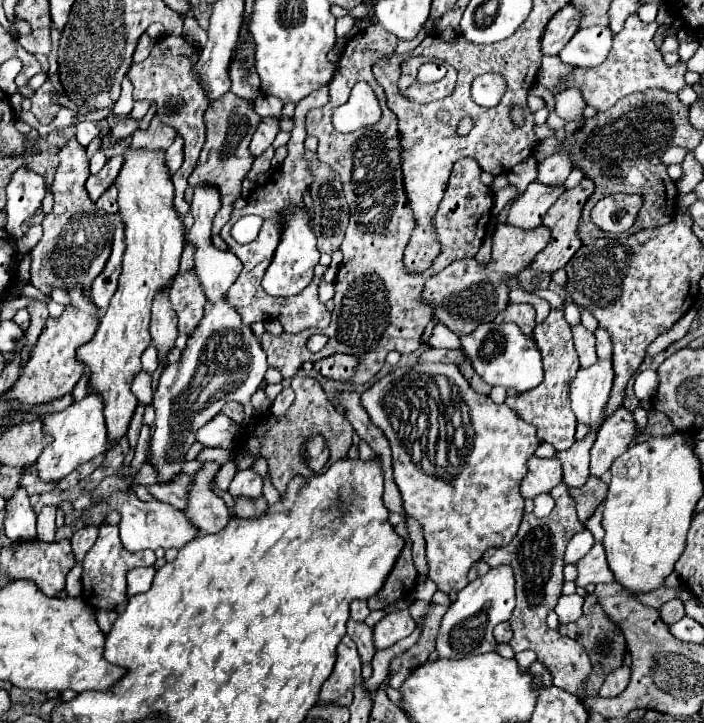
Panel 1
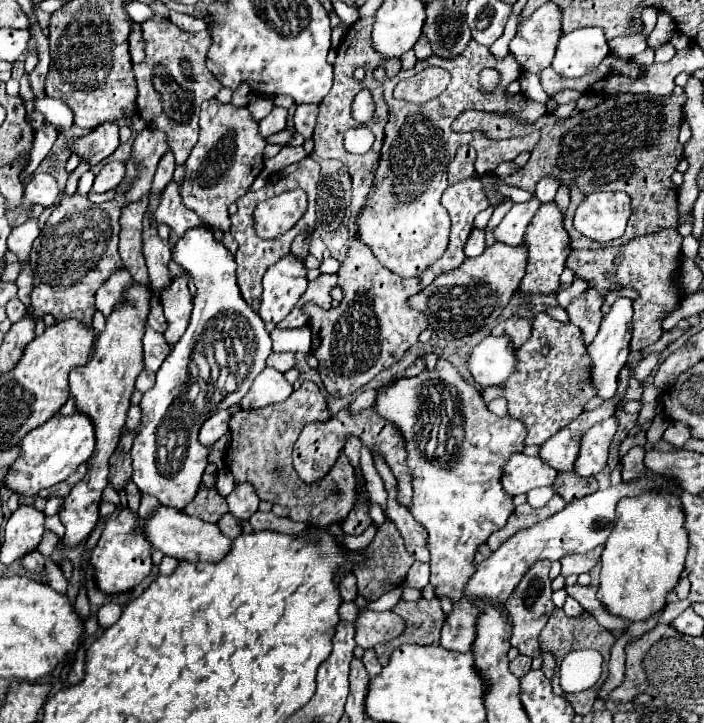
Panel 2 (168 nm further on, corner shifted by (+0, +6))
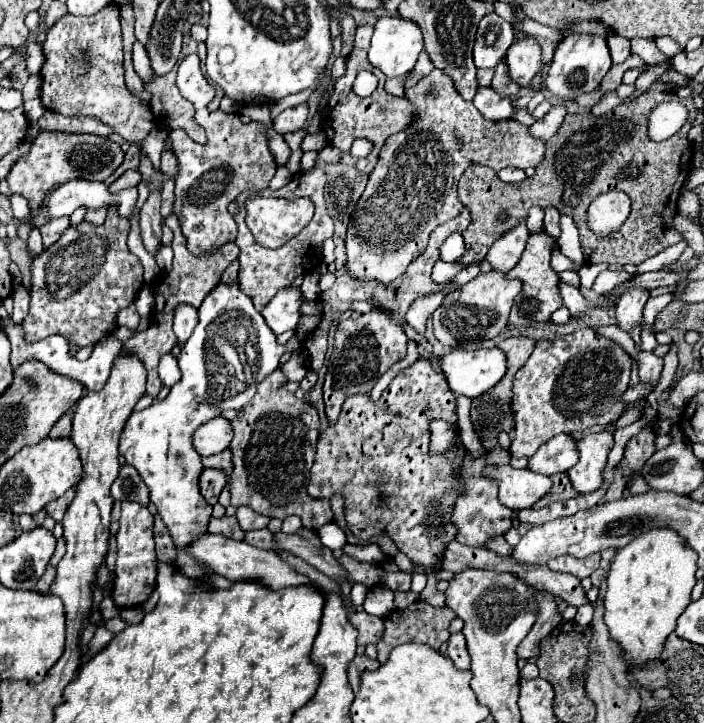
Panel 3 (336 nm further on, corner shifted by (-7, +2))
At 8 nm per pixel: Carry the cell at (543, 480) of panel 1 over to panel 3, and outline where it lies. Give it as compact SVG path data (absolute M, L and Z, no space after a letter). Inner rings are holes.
M488 466L482 474L498 480L498 500L514 512L530 508L552 486L550 478L528 468L516 470L512 466Z

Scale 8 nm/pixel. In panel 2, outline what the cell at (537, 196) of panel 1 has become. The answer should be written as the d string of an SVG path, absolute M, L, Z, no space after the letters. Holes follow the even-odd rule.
M533 196L523 204L513 204L513 208L505 214L501 224L495 228L495 238L505 244L521 244L525 238L525 230L531 218L535 216L535 212L539 210L539 206L541 202L537 200L537 196Z

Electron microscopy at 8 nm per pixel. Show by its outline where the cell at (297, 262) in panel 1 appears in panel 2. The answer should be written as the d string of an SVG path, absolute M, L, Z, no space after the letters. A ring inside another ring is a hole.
M285 254L263 276L263 296L259 316L265 322L283 320L307 288L305 262L295 254Z

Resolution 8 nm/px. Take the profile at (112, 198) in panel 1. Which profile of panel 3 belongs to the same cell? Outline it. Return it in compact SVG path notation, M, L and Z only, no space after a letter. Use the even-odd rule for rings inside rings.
M100 208L100 209L90 209L87 210L84 220L90 222L93 225L100 226L104 223L106 219L106 208Z

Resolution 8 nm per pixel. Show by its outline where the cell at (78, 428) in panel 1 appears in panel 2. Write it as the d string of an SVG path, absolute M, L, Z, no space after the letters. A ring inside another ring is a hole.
M79 410L69 416L55 414L53 418L47 420L47 424L41 424L33 432L25 434L25 438L21 440L21 456L9 468L5 484L17 494L33 496L43 488L51 488L53 484L67 480L81 462L89 460L93 448L95 448L95 426L87 414Z

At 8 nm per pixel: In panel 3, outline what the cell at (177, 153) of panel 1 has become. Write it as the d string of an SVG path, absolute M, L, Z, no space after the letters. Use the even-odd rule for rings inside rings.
M166 180L162 186L162 218L168 218L172 214L174 204L174 180Z

